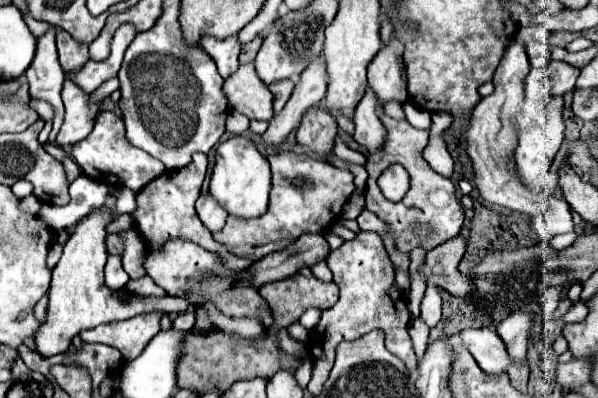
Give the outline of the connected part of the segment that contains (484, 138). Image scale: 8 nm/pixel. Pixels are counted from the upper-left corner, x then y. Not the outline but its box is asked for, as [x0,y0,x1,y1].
[468,39,548,215]

